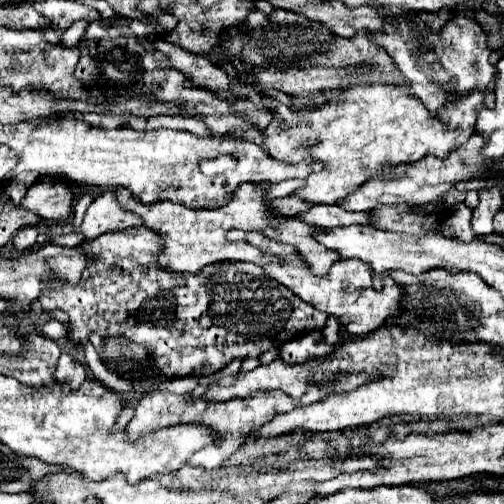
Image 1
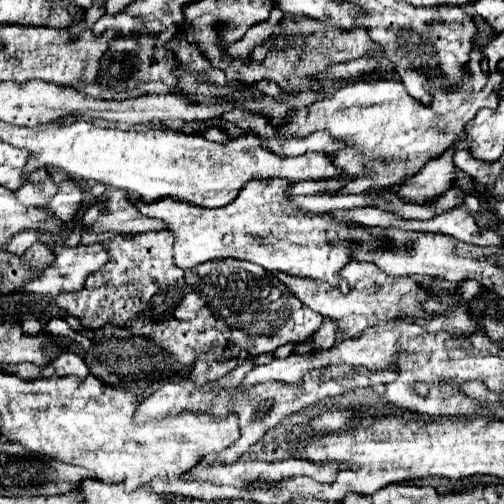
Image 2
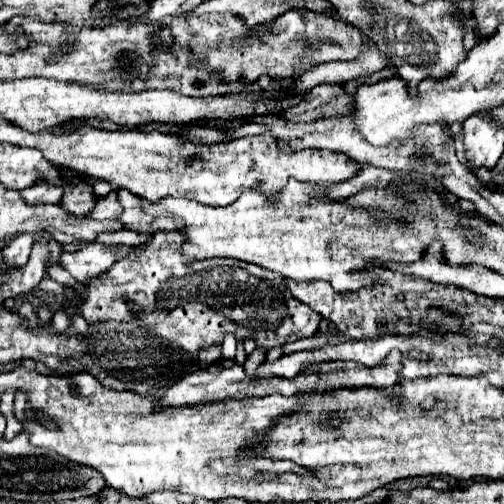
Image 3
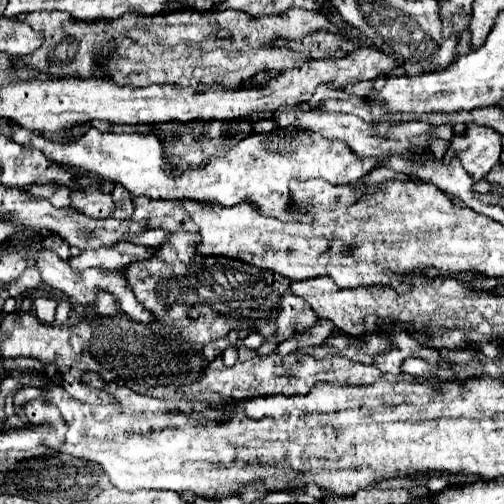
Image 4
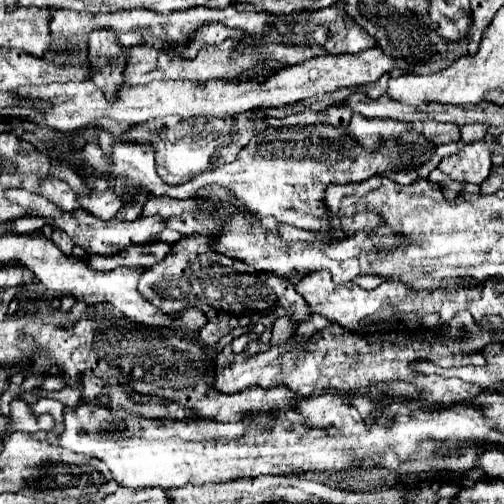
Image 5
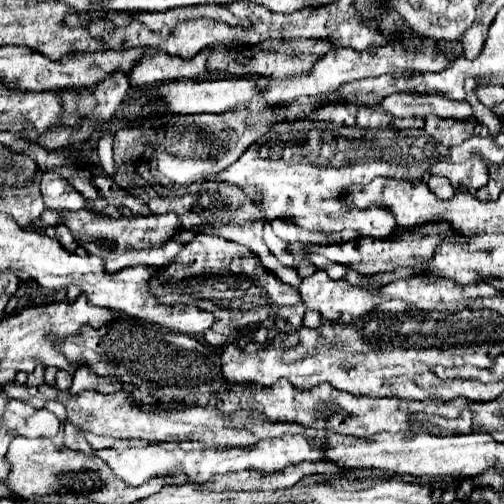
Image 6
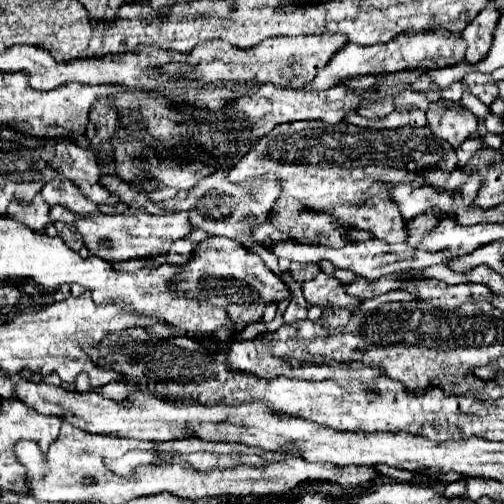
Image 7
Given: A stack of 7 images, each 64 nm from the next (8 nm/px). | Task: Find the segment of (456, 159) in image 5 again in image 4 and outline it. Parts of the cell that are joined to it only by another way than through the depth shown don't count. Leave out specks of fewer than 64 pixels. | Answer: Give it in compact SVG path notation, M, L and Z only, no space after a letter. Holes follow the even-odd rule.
M476 122L466 124L466 136L460 140L460 136L454 136L450 140L450 154L444 156L444 162L448 164L452 156L458 156L466 172L480 180L484 178L498 162L502 154L502 134L480 126Z

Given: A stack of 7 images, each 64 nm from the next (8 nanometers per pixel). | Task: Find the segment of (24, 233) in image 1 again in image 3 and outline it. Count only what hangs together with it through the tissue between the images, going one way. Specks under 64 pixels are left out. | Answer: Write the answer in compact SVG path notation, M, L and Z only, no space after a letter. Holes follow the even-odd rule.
M20 234L20 236L16 236L6 248L2 248L2 254L6 256L8 264L12 264L12 266L22 266L22 264L26 264L26 260L28 260L28 256L30 256L32 244L34 244L32 234Z

